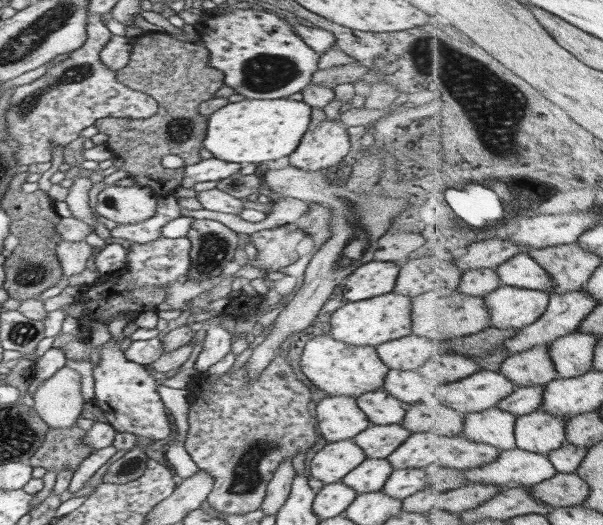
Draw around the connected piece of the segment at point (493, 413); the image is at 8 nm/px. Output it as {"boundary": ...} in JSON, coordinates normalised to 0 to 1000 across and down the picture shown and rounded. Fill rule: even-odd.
{"boundary":[[[826,771],[771,790],[766,829],[793,844],[808,844],[831,857],[859,853],[854,815],[857,792]]]}

